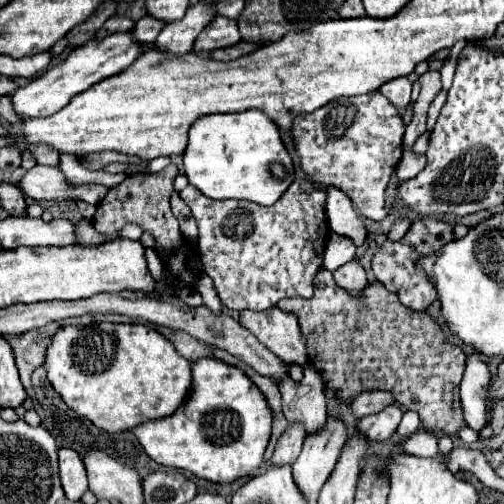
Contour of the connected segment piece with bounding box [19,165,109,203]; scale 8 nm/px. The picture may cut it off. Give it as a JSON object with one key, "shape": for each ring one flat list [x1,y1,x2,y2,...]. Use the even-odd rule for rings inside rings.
{"shape":[[35,165,29,169,19,183,21,191,37,201,85,201,85,203,99,203,107,195,105,185,79,185,73,187,67,183,65,175,55,167]]}

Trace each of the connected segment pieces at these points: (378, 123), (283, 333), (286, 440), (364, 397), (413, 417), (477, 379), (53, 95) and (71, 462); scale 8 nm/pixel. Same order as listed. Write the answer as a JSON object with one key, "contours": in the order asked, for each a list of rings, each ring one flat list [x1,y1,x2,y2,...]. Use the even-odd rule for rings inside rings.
{"contours":[[[379,93,339,97,313,113,301,113,293,121,293,139,301,169,313,183,333,185,349,195,357,211,373,221,383,221,385,187,397,167,405,125,399,111]],[[279,307,259,311,259,313,243,311,239,323,247,327,271,353,279,355,281,361,307,365,305,337,293,313,281,311]],[[301,423,289,425,289,427,283,431,283,435,279,437,279,441,277,441,275,453,273,453,273,457,271,457,271,465,275,465,275,467,293,465,295,459,299,457,299,453,301,453,303,439,305,439,305,429,303,429,303,425,301,425]],[[363,391,361,397,353,399,353,413,355,417,365,417,365,415,373,415,373,413,379,413,383,407,389,407,391,403,395,403,393,399,393,393,387,393,387,391]],[[405,411,397,433,399,433,401,437,409,437,409,435,413,435,415,431,419,431,419,415,417,415,415,411]],[[467,355,467,369,463,373,461,381,461,407,463,407,463,419,473,431,481,431,487,421,487,385,489,385,491,373,481,359,481,355]],[[113,33,113,35,107,35,105,39,93,39,93,41,87,41,87,45,75,47,65,61,51,67,49,71,29,81,27,85,7,93,7,97,11,99,11,105,17,117,47,117,63,109,77,93,127,69,139,57,139,53,141,53,141,47,133,41,131,33]],[[59,449,59,473,65,495,71,501,79,501,81,495,87,491,87,475,81,455,73,449]]]}

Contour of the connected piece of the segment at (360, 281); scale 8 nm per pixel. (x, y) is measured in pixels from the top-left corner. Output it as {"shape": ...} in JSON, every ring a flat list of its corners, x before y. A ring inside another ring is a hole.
{"shape":[[357,259,345,263,343,267,339,267,335,273,333,273,335,281,349,293,353,293,353,297,361,297,363,289,369,285,369,279,367,279,367,273,365,269,361,267,361,263]]}

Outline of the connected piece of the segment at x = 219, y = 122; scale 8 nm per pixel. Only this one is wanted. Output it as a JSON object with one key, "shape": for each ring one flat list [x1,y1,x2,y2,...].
{"shape":[[259,109,229,115,205,115,197,119,189,131,189,145,183,153,183,165,189,183,203,195,211,199,247,199,259,205,273,205,295,179,295,167,283,145,279,127]]}

